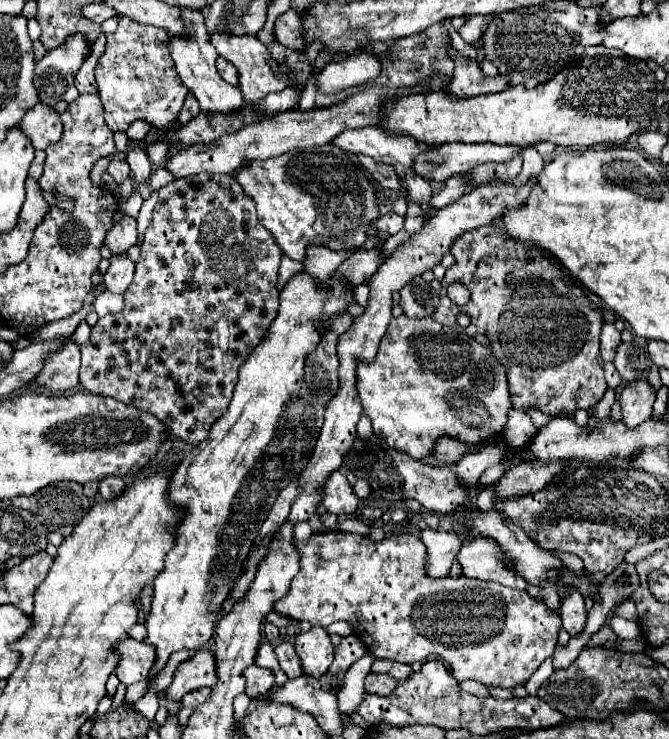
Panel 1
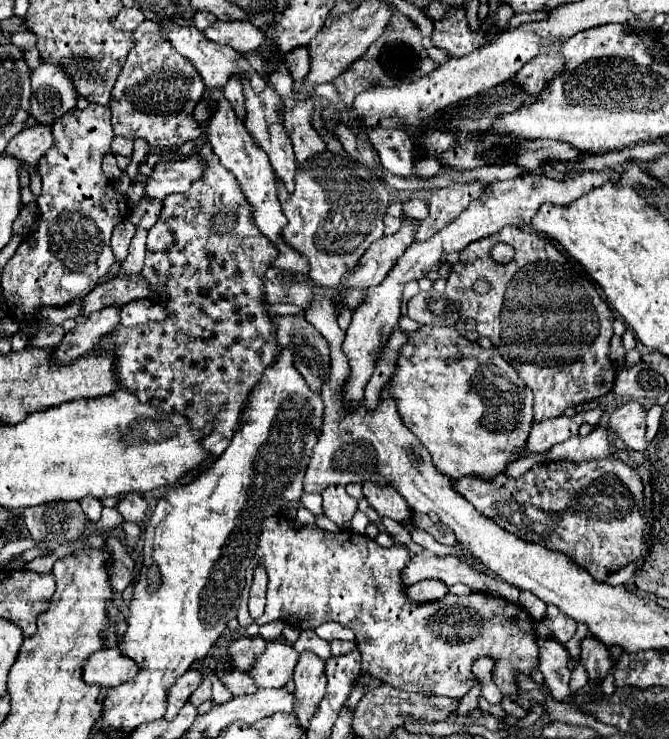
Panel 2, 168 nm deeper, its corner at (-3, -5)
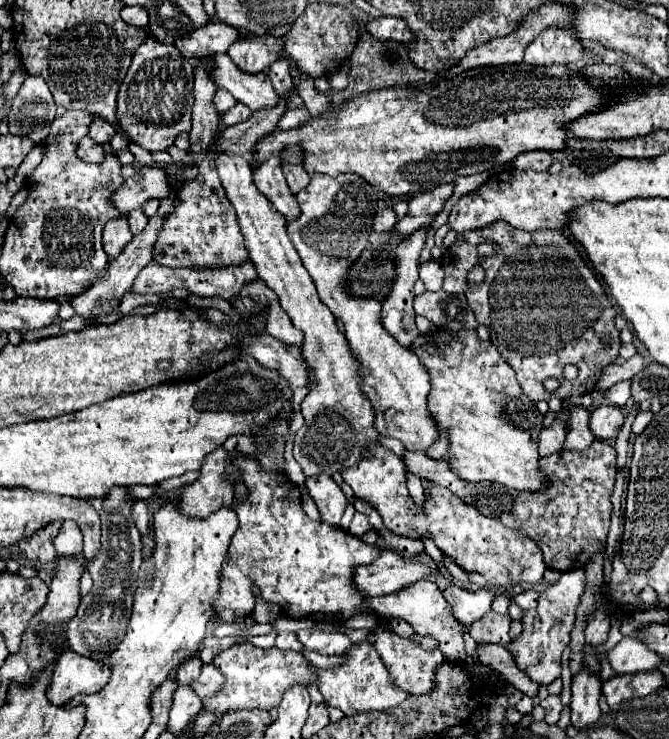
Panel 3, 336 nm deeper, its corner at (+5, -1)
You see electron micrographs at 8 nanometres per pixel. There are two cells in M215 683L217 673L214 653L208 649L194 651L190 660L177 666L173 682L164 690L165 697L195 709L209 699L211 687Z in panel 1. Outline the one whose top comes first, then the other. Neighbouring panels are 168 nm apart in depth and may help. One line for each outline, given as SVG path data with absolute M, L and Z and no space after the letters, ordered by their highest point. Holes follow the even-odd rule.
M208 649L194 651L190 660L177 666L173 682L164 690L165 697L180 701L188 692L213 687L217 683L214 653Z
M204 687L194 690L194 692L188 692L188 694L185 694L180 700L180 704L187 708L195 709L209 699L211 691L211 687Z

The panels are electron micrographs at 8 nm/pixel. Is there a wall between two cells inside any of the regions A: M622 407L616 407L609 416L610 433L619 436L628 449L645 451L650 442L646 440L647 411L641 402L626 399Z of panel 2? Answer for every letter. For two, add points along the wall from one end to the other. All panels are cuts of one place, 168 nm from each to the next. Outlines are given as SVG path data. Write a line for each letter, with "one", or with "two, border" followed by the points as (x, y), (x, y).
A: one

